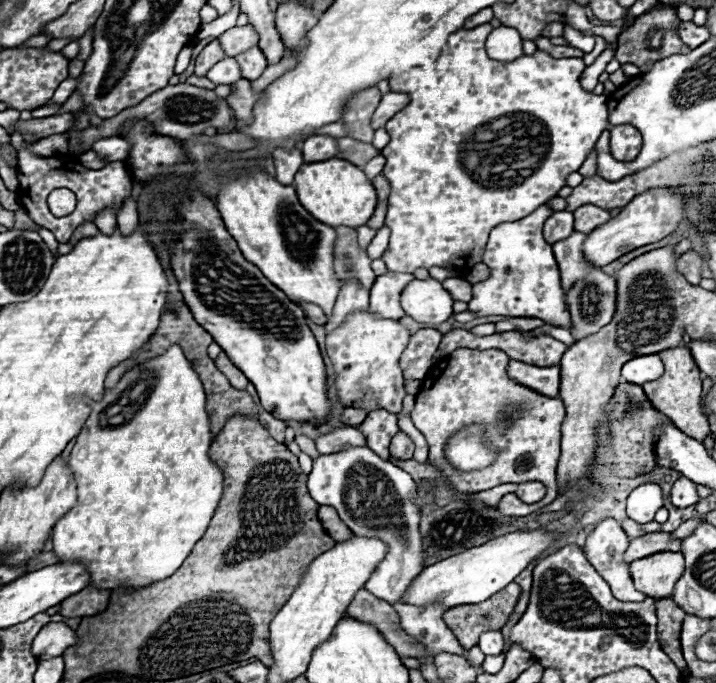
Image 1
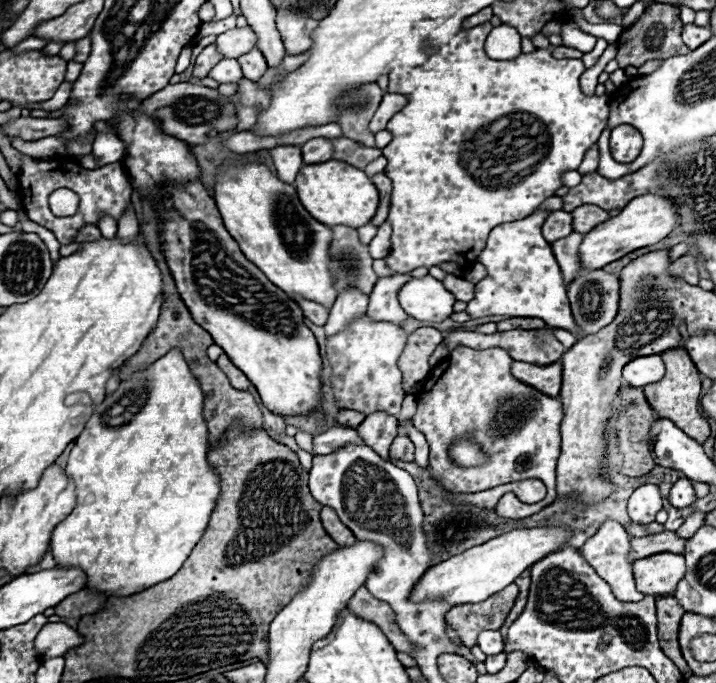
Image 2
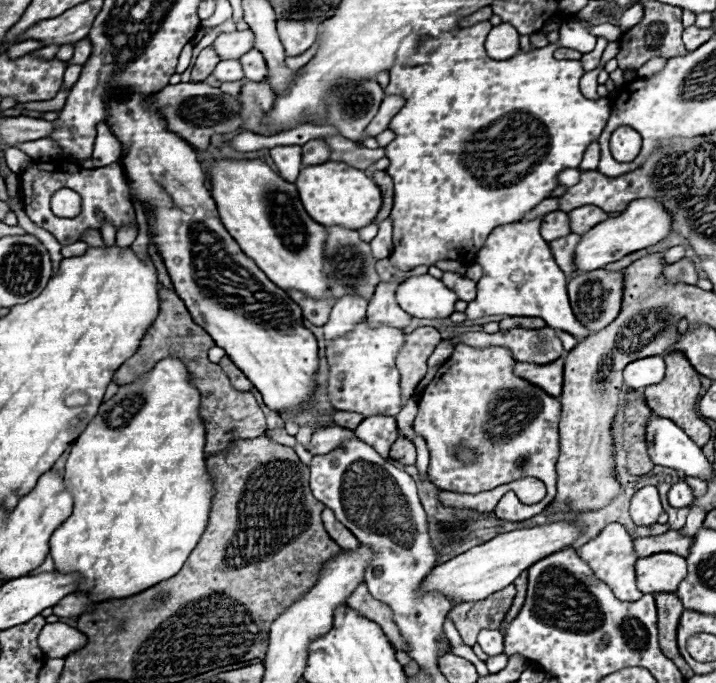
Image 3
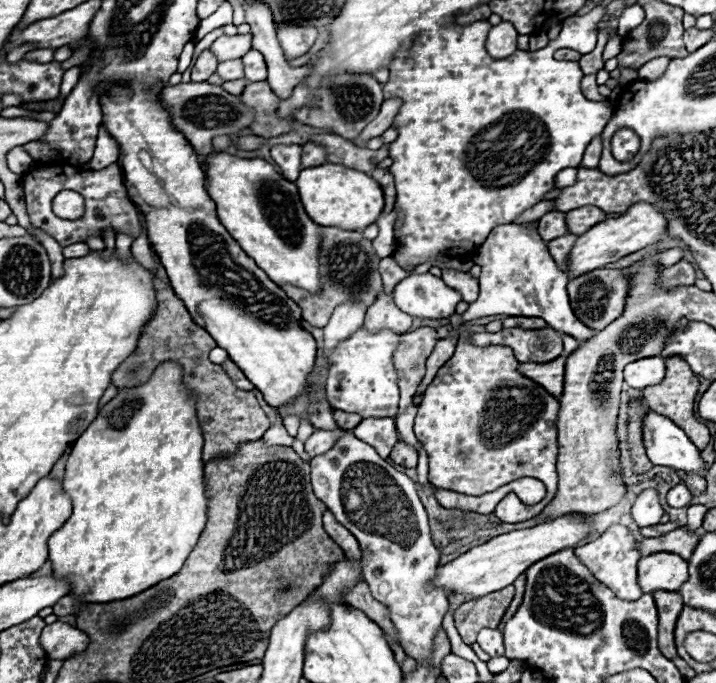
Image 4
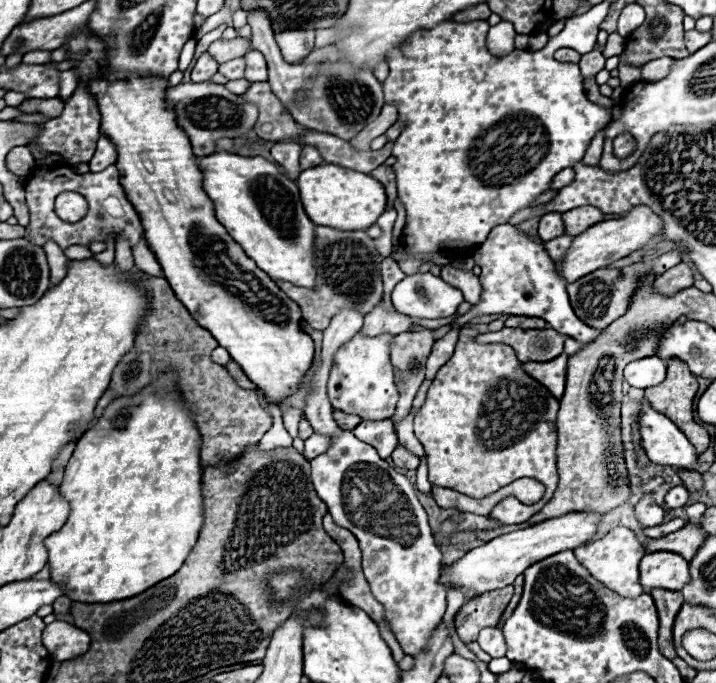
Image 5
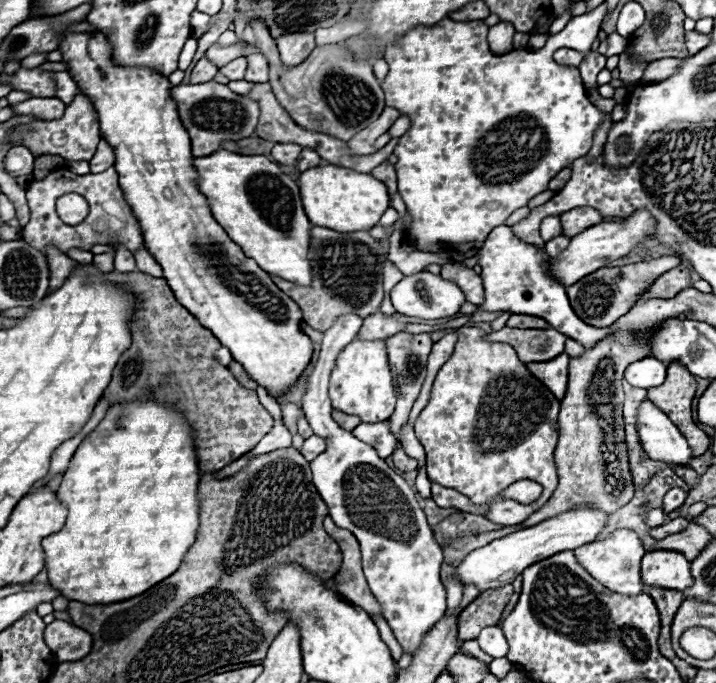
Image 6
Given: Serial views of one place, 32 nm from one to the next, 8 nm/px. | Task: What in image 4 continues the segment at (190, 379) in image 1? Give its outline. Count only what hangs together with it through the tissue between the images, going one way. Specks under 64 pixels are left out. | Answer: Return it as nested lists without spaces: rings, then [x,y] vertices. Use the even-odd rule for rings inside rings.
[[[164,362],[160,364],[154,374],[138,386],[120,390],[108,404],[104,404],[98,412],[98,416],[92,420],[92,424],[86,428],[86,432],[74,442],[72,452],[66,462],[66,474],[64,474],[64,492],[72,498],[72,516],[58,528],[50,538],[48,538],[48,548],[50,548],[50,560],[54,566],[54,574],[60,578],[72,578],[70,582],[76,584],[72,588],[72,596],[84,598],[88,602],[108,602],[108,600],[122,600],[124,596],[134,596],[136,592],[144,592],[144,588],[150,588],[152,584],[158,584],[160,580],[166,580],[174,576],[192,548],[196,546],[204,526],[206,526],[206,512],[208,512],[208,496],[206,496],[206,480],[204,480],[204,462],[202,462],[202,428],[196,418],[196,396],[190,388],[184,384],[184,372],[182,366],[176,362]]]

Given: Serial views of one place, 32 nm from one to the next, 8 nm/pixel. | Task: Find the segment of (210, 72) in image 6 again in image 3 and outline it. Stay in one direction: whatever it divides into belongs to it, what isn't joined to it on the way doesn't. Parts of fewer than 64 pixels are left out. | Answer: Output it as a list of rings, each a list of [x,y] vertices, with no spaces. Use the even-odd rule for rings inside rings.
[[[208,46],[208,48],[204,48],[202,52],[200,52],[200,56],[196,58],[196,64],[194,64],[194,68],[192,68],[192,80],[204,80],[204,78],[208,78],[210,76],[210,72],[214,70],[214,66],[220,62],[220,56],[216,56],[216,52],[214,52],[214,48],[212,46]]]

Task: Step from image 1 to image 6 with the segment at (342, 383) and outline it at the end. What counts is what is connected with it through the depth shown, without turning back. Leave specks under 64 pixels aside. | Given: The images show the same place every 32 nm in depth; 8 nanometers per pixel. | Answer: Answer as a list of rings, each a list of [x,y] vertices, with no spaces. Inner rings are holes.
[[[354,338],[336,358],[336,366],[332,370],[330,376],[330,400],[332,400],[332,408],[340,408],[340,412],[352,412],[356,416],[360,416],[362,422],[380,422],[380,420],[388,420],[394,412],[394,404],[396,404],[396,392],[394,392],[394,384],[392,384],[392,372],[390,372],[390,364],[388,364],[388,352],[386,352],[386,340],[360,340]]]

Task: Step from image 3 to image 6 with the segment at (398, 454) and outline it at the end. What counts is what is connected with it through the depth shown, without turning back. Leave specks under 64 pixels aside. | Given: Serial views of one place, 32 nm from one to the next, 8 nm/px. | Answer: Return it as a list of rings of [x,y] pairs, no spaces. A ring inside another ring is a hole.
[[[396,448],[394,454],[392,454],[392,458],[394,458],[396,468],[402,470],[402,472],[408,472],[408,470],[416,470],[416,468],[418,468],[418,462],[416,462],[414,458],[410,458],[410,456],[404,452],[404,448]]]

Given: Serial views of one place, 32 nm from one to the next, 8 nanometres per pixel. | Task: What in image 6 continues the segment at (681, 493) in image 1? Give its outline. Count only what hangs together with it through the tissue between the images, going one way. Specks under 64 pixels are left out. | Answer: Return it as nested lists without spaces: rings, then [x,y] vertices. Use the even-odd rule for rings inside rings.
[[[672,488],[672,490],[664,496],[664,504],[662,504],[664,512],[668,514],[668,512],[680,508],[680,506],[686,502],[686,496],[688,496],[688,494],[686,494],[682,488]]]

